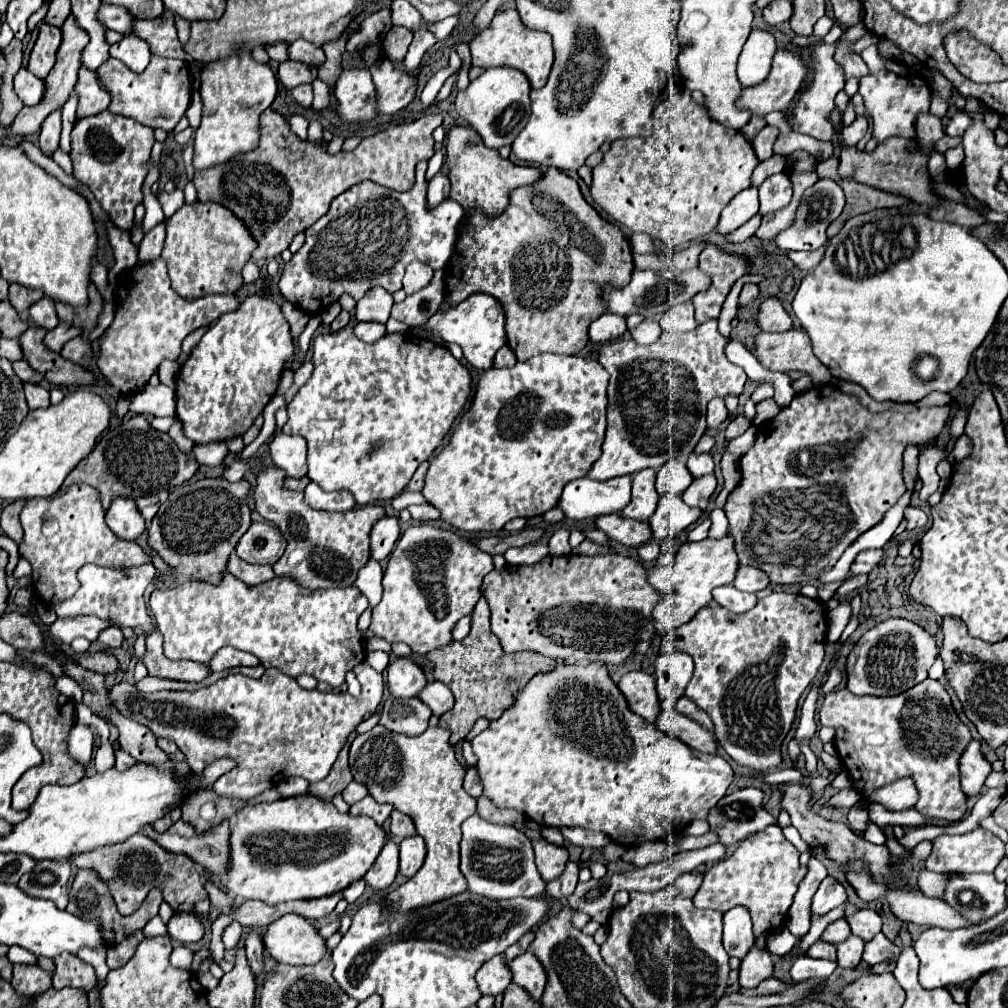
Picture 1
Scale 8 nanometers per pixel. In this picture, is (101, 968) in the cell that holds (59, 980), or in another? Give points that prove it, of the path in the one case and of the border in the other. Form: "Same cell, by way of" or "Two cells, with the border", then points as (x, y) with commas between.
Two cells, with the border (78, 955), (84, 962), (87, 962), (88, 964), (92, 965), (92, 968), (94, 968), (97, 981)

